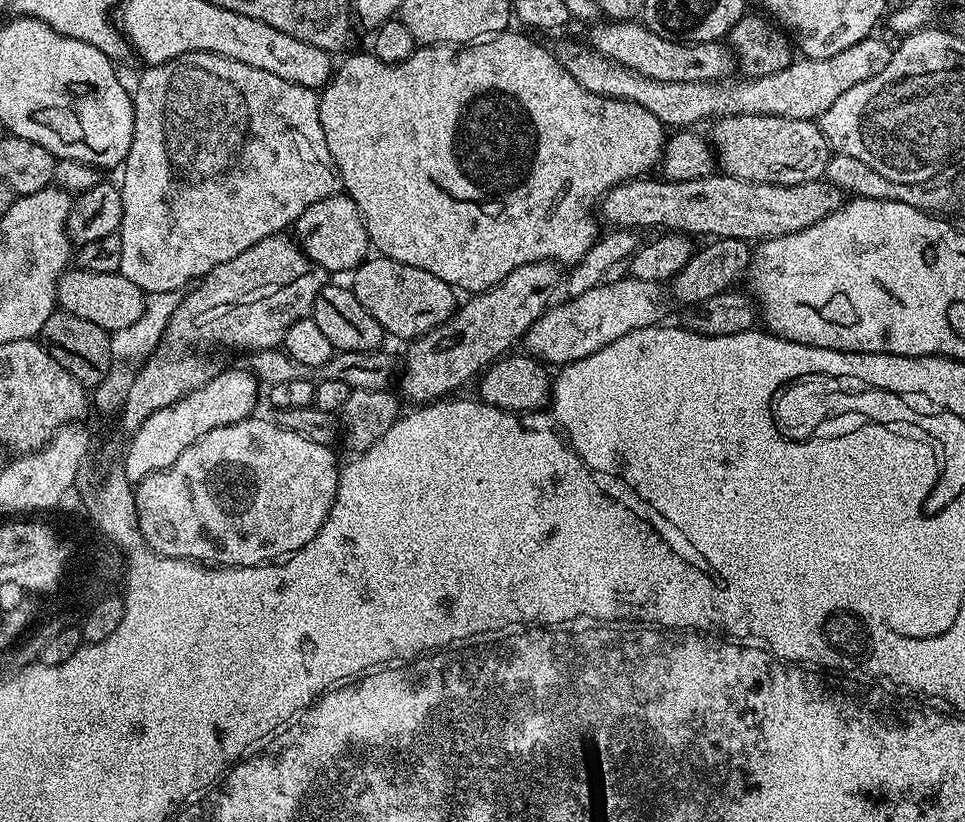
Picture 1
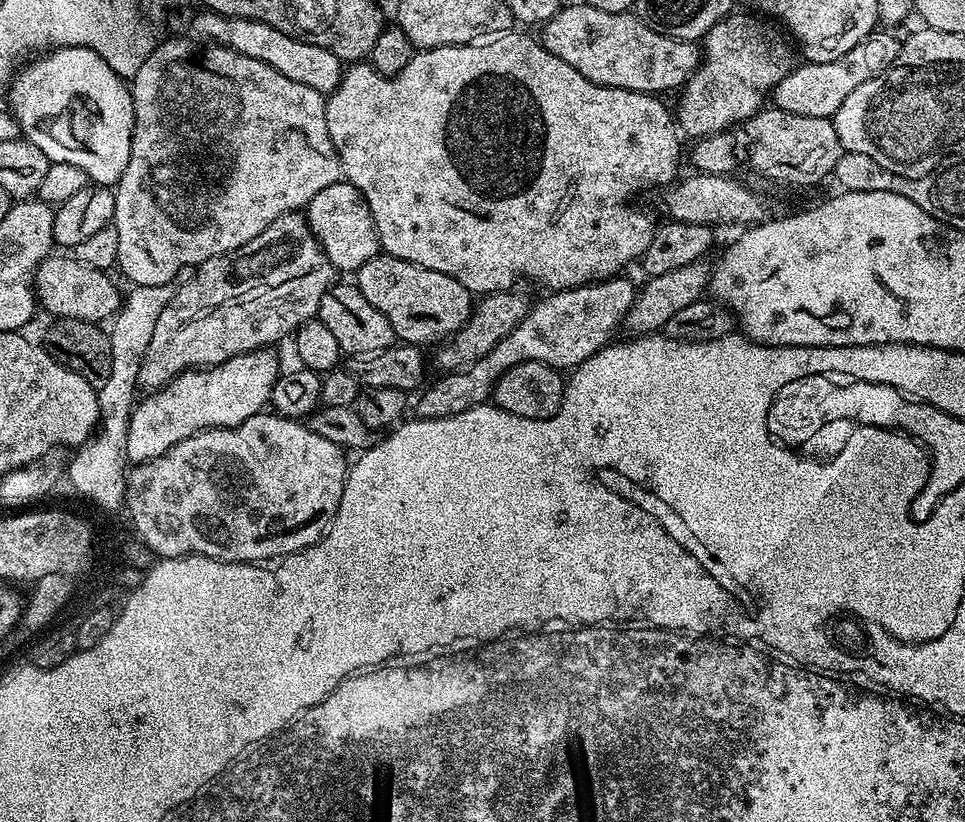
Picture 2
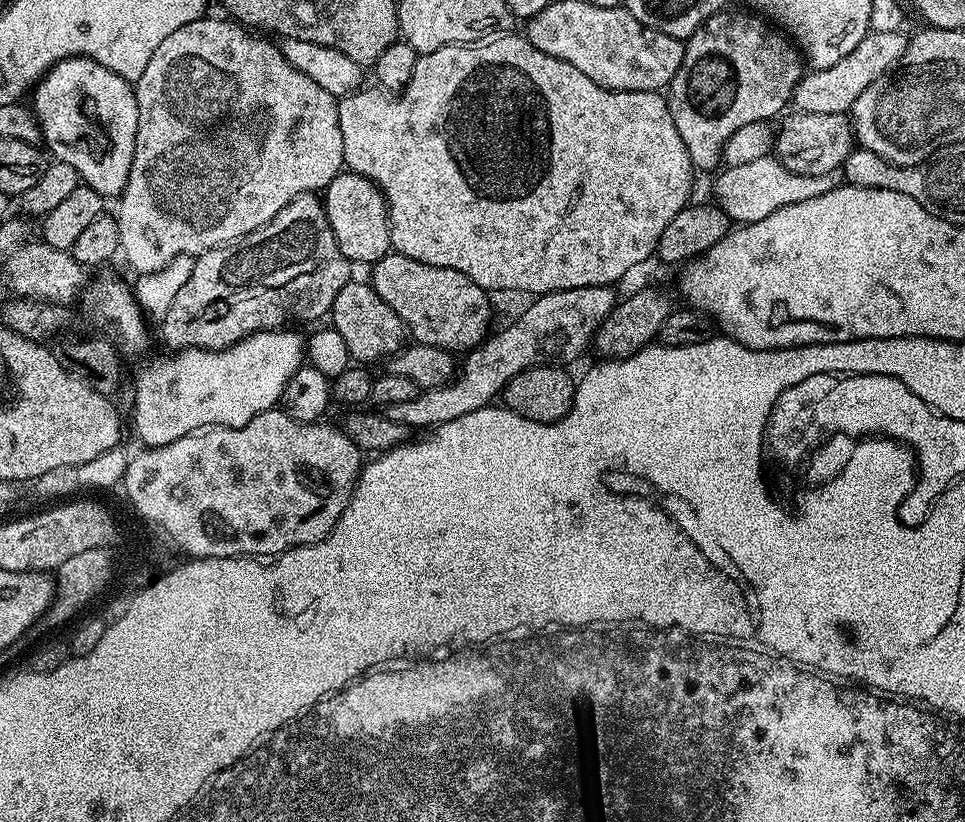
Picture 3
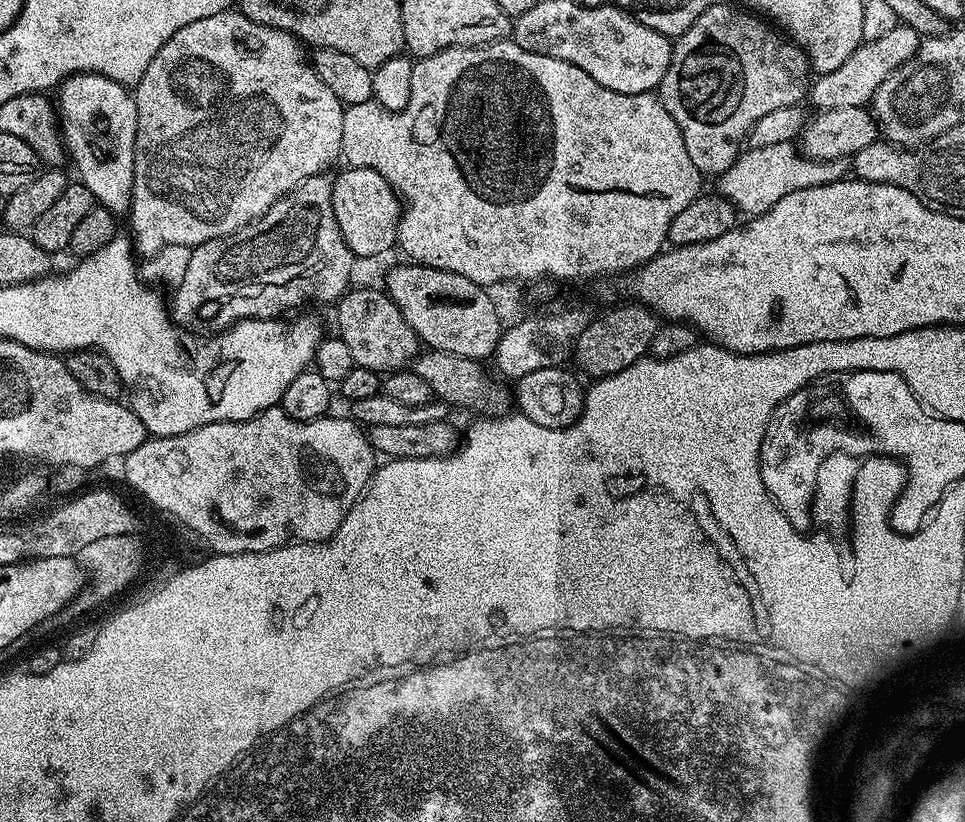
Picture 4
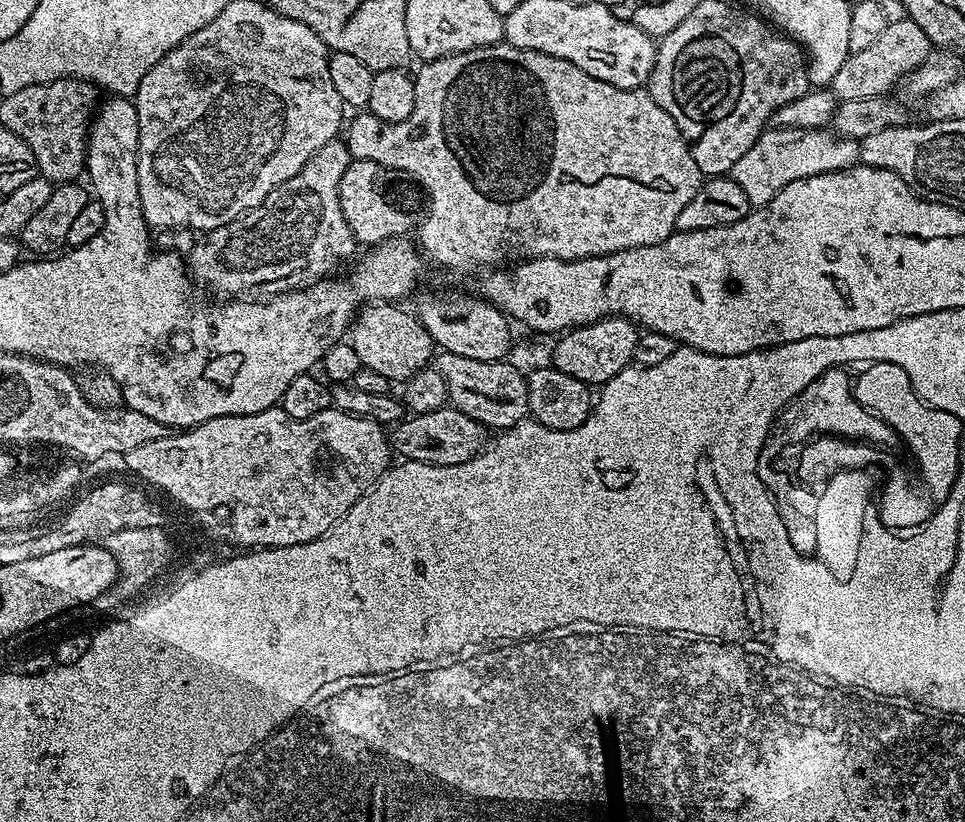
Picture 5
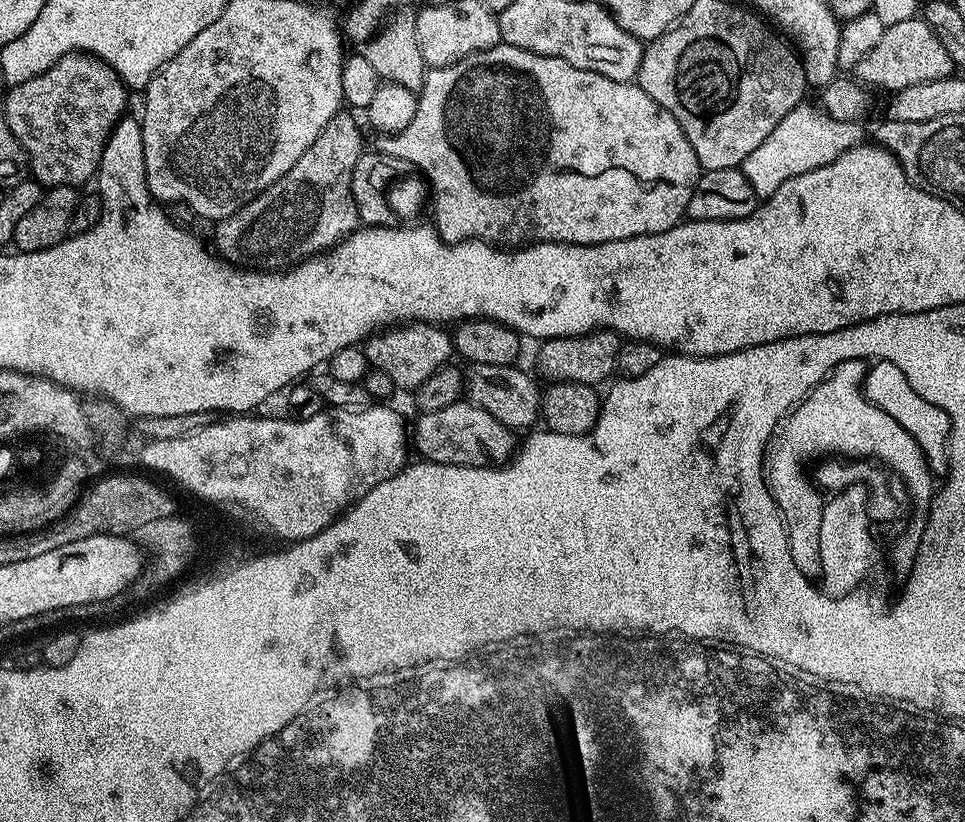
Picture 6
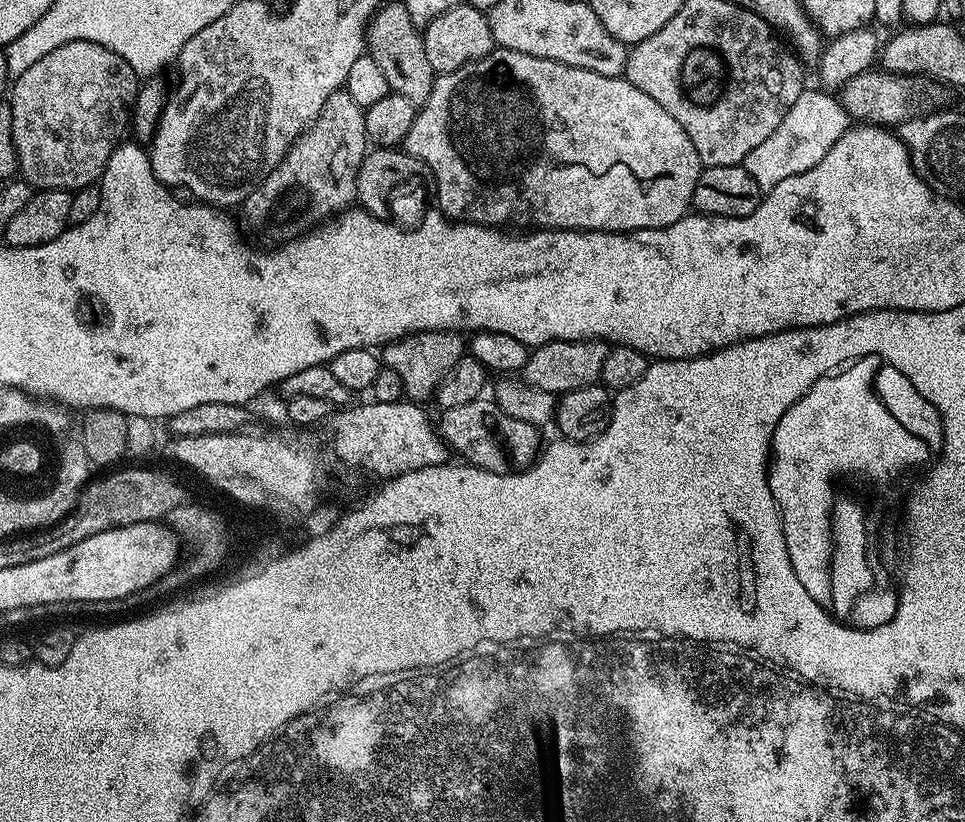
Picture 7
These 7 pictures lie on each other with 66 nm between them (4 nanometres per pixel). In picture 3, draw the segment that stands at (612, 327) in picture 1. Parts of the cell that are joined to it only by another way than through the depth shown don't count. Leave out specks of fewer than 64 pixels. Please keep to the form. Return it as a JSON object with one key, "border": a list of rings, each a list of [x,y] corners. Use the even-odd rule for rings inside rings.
{"border":[[[586,286],[574,290],[558,290],[546,292],[535,297],[536,300],[513,324],[505,326],[501,332],[493,331],[485,339],[483,344],[476,345],[467,353],[468,356],[458,368],[458,375],[451,382],[437,388],[426,388],[417,391],[410,402],[396,402],[387,405],[386,415],[394,422],[404,424],[410,430],[431,430],[442,426],[446,422],[454,422],[454,418],[462,418],[462,414],[474,414],[474,410],[482,410],[493,403],[492,400],[503,393],[504,388],[518,374],[527,368],[539,368],[541,366],[568,366],[571,360],[576,360],[596,339],[598,326],[610,314],[610,310],[618,302],[618,296],[612,293],[613,289],[608,286]]]}

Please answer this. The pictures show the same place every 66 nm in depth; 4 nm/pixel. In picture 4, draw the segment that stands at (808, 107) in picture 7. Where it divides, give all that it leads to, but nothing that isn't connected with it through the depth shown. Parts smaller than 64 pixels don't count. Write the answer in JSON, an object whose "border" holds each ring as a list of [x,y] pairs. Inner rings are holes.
{"border":[[[784,141],[773,145],[749,147],[741,151],[736,161],[718,178],[719,195],[724,196],[736,207],[737,213],[745,217],[761,216],[774,206],[774,202],[782,202],[786,194],[794,194],[803,188],[829,184],[835,180],[843,180],[849,175],[850,164],[847,159],[809,160],[798,151],[795,143]]]}

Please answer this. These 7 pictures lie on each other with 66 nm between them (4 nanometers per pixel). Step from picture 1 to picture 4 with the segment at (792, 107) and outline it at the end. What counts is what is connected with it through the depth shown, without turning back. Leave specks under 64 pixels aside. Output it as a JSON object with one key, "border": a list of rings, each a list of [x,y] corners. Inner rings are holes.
{"border":[[[898,26],[890,30],[890,34],[882,34],[882,38],[864,40],[856,47],[854,54],[838,66],[838,70],[821,72],[811,81],[806,93],[807,99],[812,99],[813,109],[823,110],[838,106],[865,107],[871,101],[873,93],[890,78],[890,74],[898,66],[902,66],[920,48],[922,37],[909,28]]]}

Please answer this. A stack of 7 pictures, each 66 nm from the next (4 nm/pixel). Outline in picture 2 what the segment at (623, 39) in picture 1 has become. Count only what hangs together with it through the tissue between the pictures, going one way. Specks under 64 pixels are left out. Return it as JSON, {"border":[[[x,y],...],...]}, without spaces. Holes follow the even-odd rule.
{"border":[[[586,2],[580,4],[565,3],[560,11],[554,14],[539,29],[538,39],[550,54],[562,58],[562,62],[570,62],[578,74],[590,78],[590,82],[601,84],[607,88],[621,88],[649,94],[665,94],[671,88],[683,89],[685,81],[696,71],[702,59],[702,52],[691,40],[679,40],[661,32],[655,32],[645,20],[631,11],[611,12],[598,10]]]}

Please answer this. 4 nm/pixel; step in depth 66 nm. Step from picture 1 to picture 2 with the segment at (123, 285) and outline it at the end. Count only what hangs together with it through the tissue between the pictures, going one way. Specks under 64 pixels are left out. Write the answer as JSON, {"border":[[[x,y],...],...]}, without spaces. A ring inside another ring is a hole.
{"border":[[[53,254],[47,256],[38,266],[34,287],[39,307],[49,312],[49,317],[65,320],[85,320],[91,324],[108,322],[115,317],[122,307],[122,292],[111,280],[111,275],[102,270],[94,270],[90,266],[82,266],[75,255]]]}

